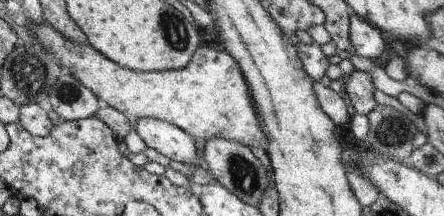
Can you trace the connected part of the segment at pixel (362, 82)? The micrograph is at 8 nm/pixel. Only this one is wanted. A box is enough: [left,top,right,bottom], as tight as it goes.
[346,70,377,116]

